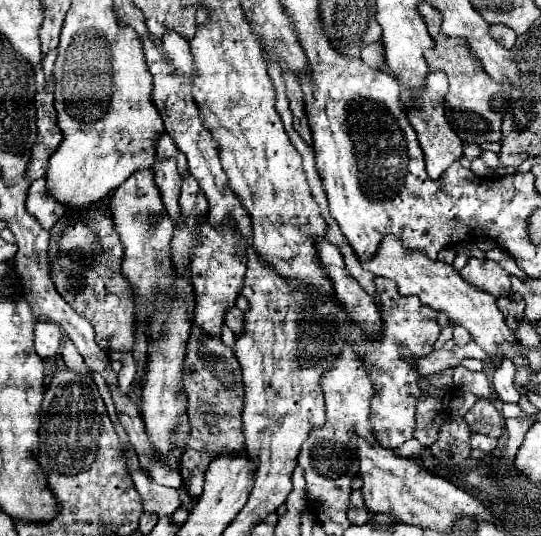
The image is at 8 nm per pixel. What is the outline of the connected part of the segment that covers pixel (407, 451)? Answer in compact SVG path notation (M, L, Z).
M410 439L410 441L402 443L398 449L394 449L394 453L396 453L396 455L400 455L400 457L410 459L410 457L414 457L414 455L418 455L418 453L420 453L420 443L418 443L416 439Z

